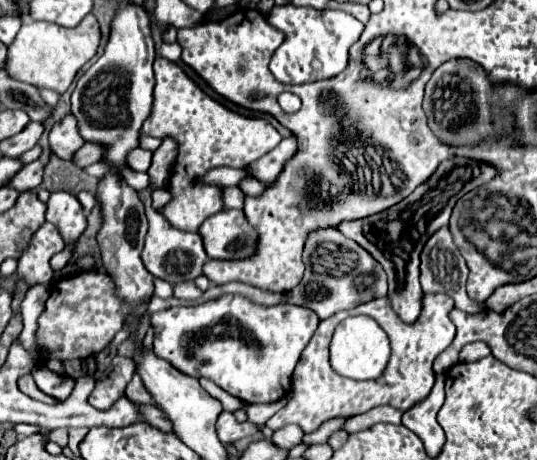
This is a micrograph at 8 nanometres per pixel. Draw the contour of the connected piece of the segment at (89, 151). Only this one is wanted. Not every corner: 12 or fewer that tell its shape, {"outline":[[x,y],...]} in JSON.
{"outline":[[83,144],[73,156],[73,164],[85,168],[103,158],[99,144]]}

